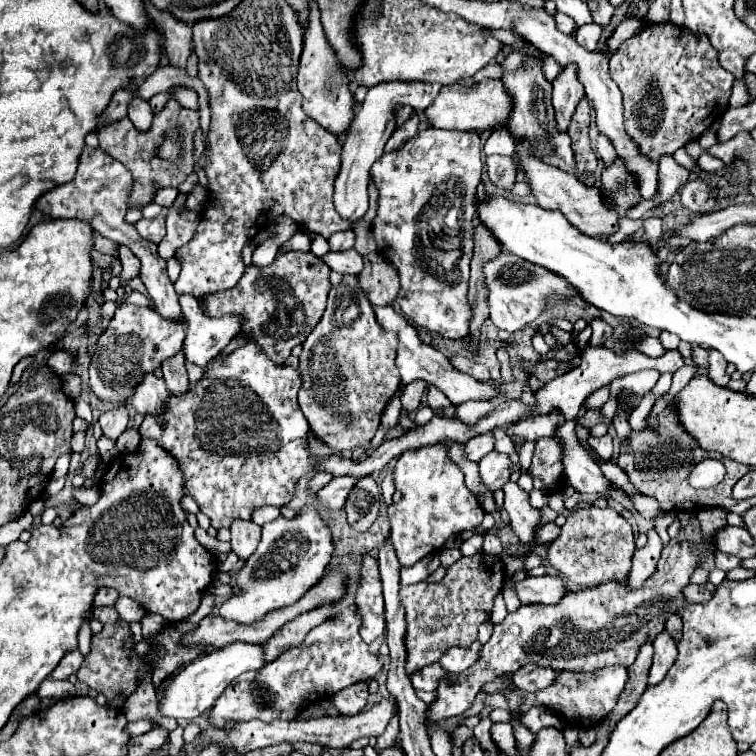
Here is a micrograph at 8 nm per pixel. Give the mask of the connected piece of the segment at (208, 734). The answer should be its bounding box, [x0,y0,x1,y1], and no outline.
[198,699,396,755]

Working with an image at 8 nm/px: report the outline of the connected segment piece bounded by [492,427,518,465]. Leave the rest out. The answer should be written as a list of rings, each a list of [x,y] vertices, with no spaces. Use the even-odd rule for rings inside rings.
[[[498,427],[498,429],[492,431],[492,435],[494,435],[494,439],[496,439],[494,449],[500,451],[500,453],[506,453],[506,455],[510,457],[510,461],[516,465],[516,463],[518,463],[518,453],[516,453],[516,449],[514,449],[514,443],[510,443],[510,437],[506,437],[504,429]]]

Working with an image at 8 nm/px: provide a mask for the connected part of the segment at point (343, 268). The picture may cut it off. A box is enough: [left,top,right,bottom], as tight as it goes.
[322,249,364,275]

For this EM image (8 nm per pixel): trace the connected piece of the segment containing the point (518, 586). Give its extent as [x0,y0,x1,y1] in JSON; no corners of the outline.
[504,575,566,603]

